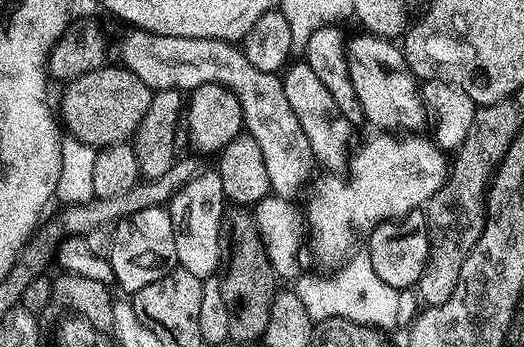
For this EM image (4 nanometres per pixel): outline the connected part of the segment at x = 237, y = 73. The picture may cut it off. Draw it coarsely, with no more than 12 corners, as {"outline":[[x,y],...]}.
{"outline":[[132,28],[119,63],[158,92],[234,92],[275,195],[313,175],[283,79],[226,40]]}

